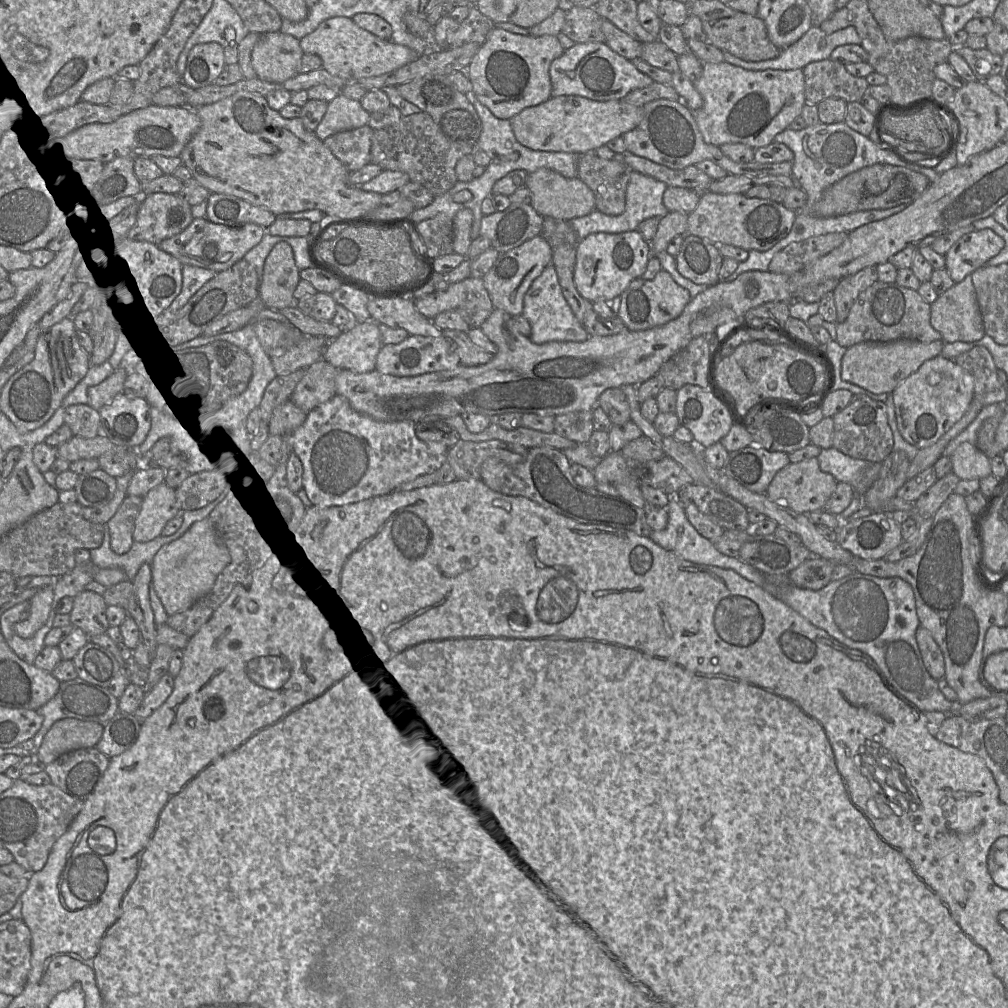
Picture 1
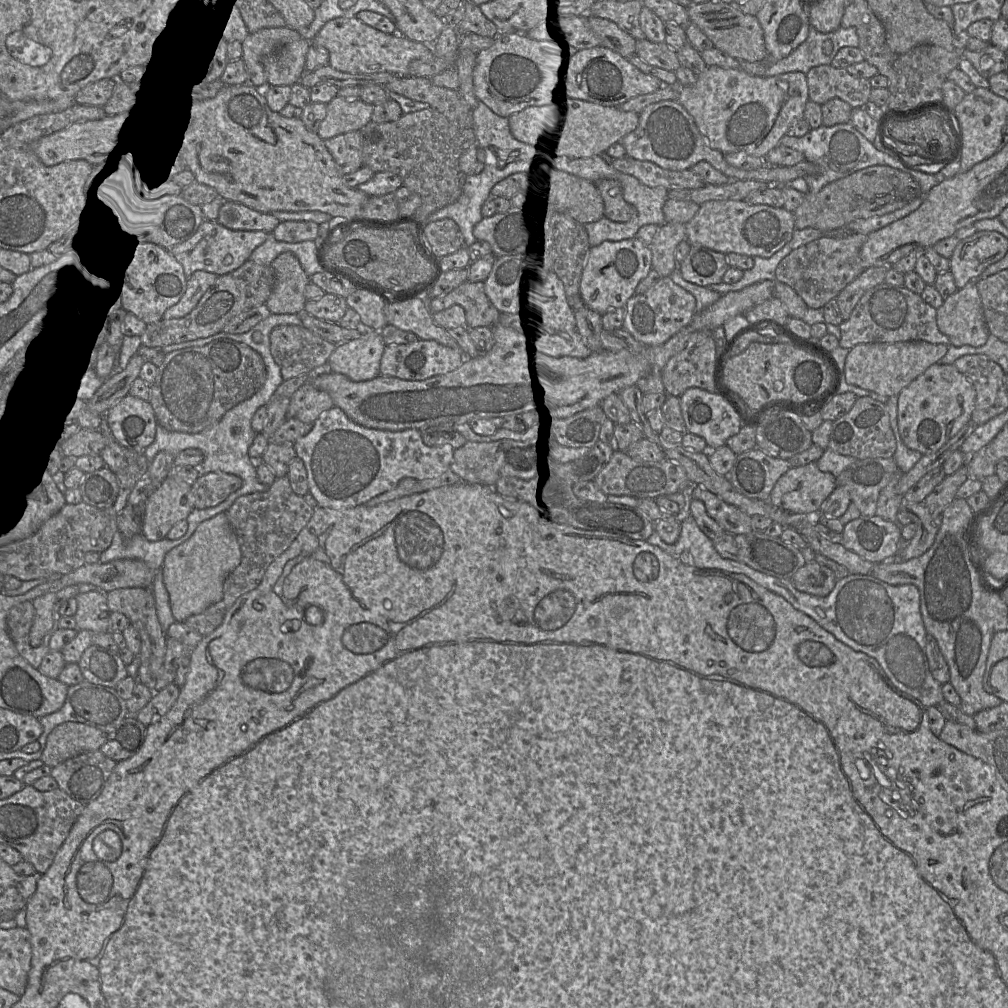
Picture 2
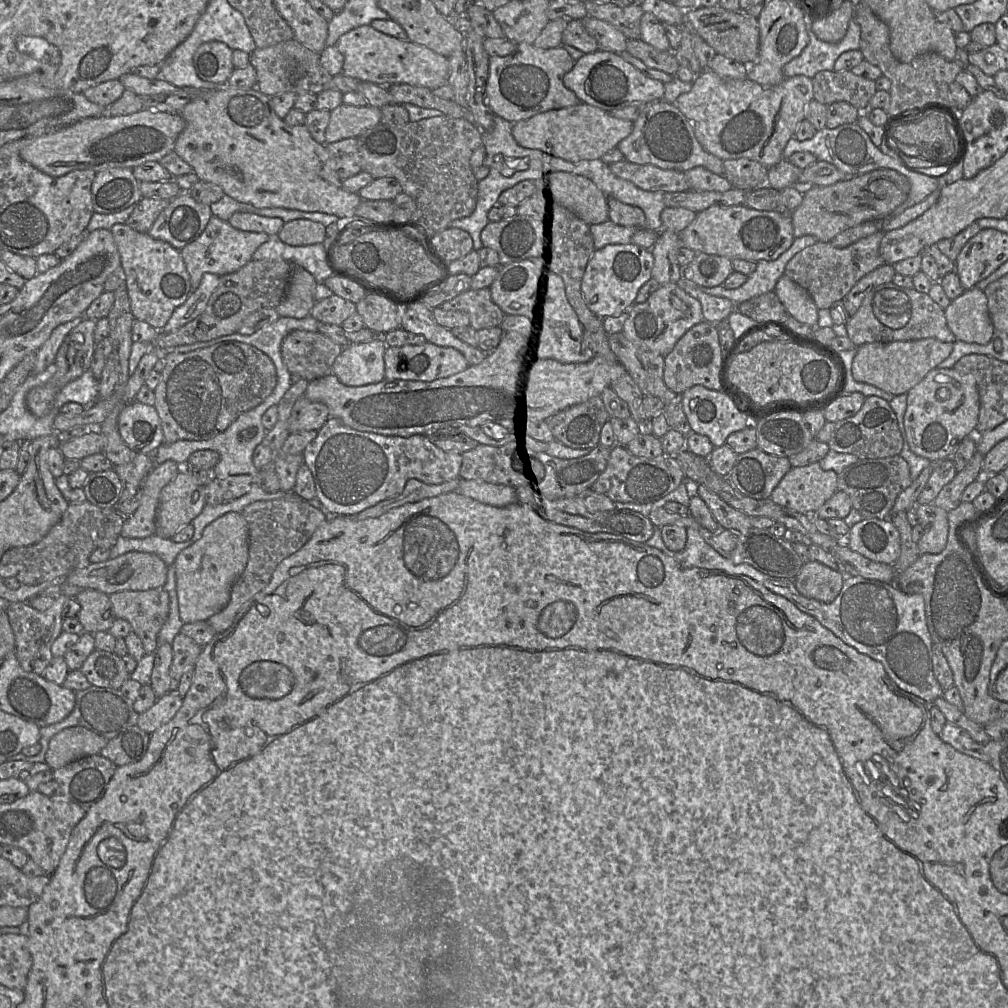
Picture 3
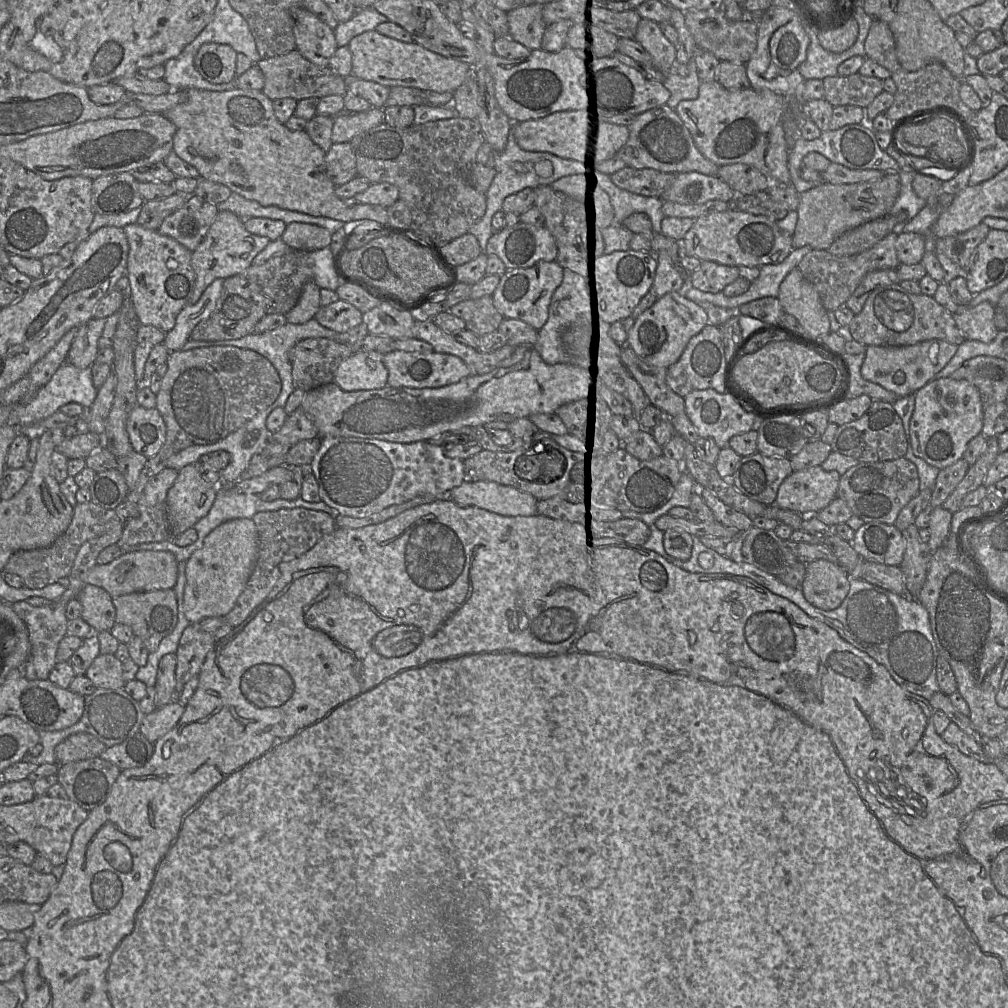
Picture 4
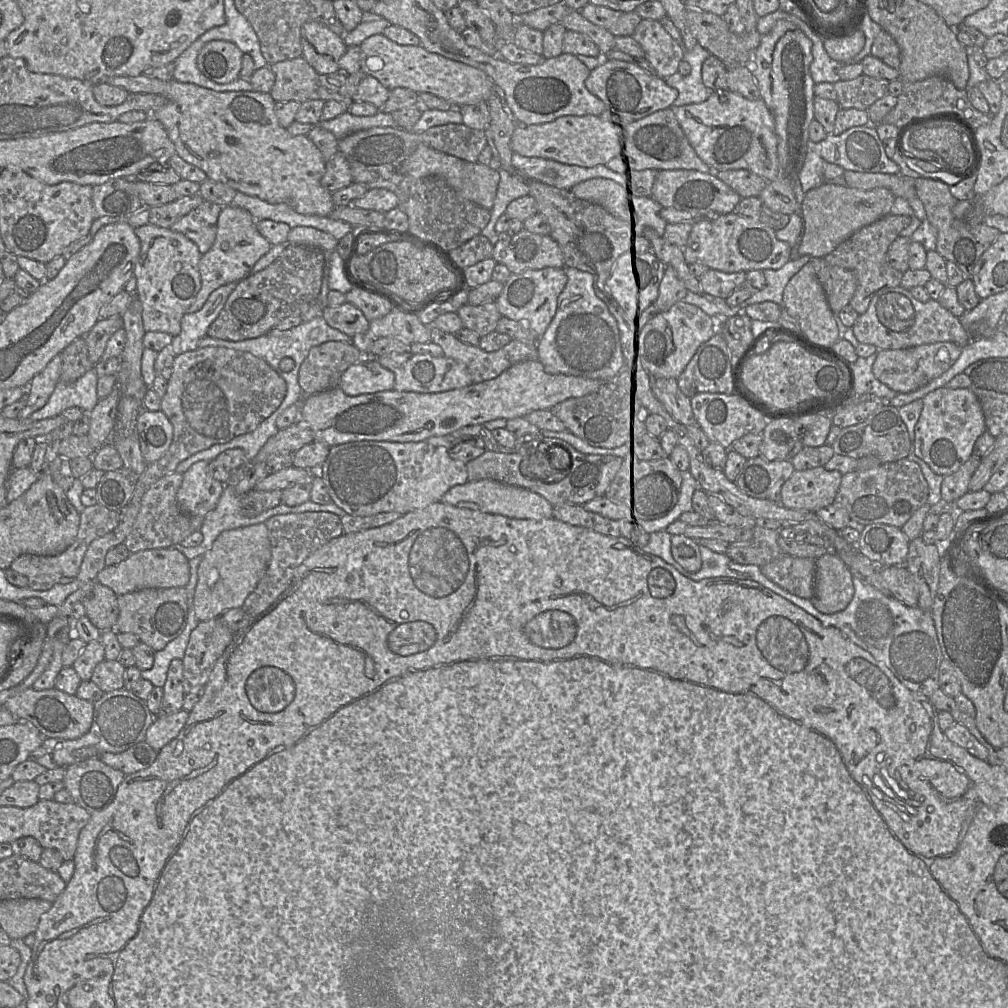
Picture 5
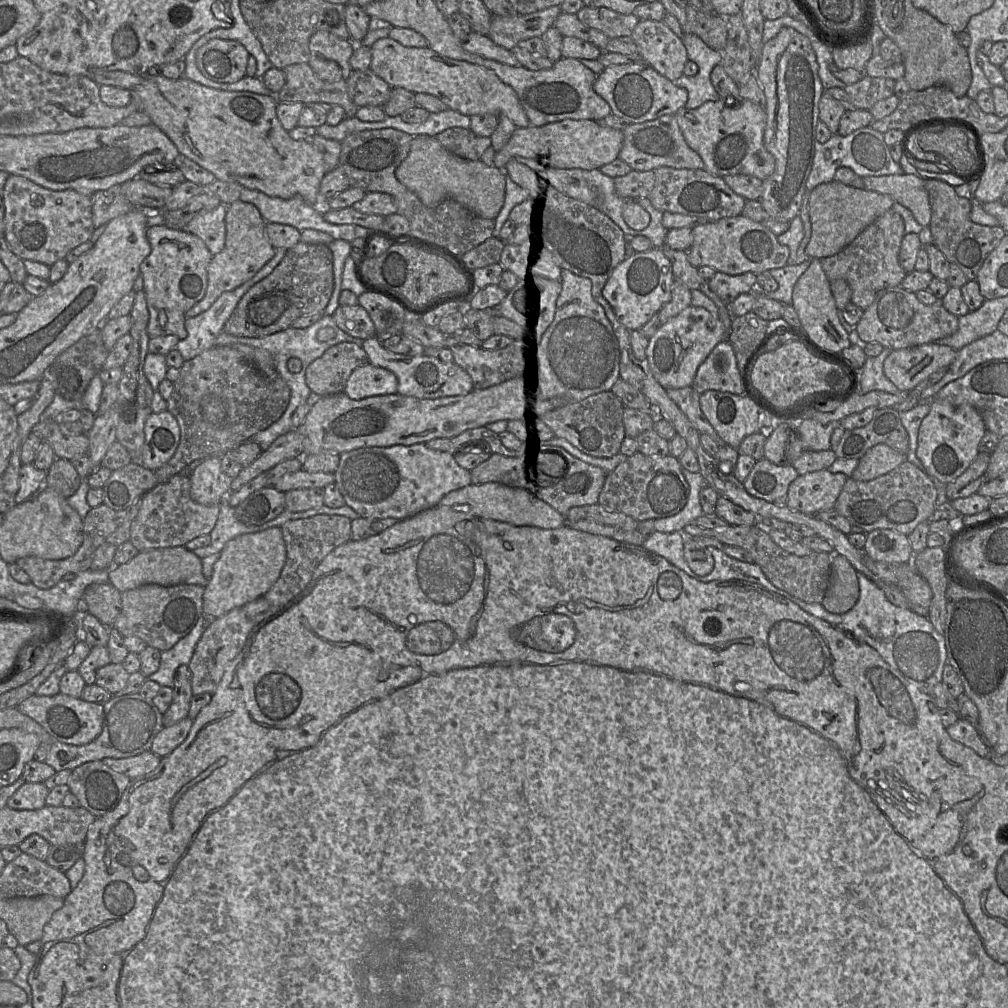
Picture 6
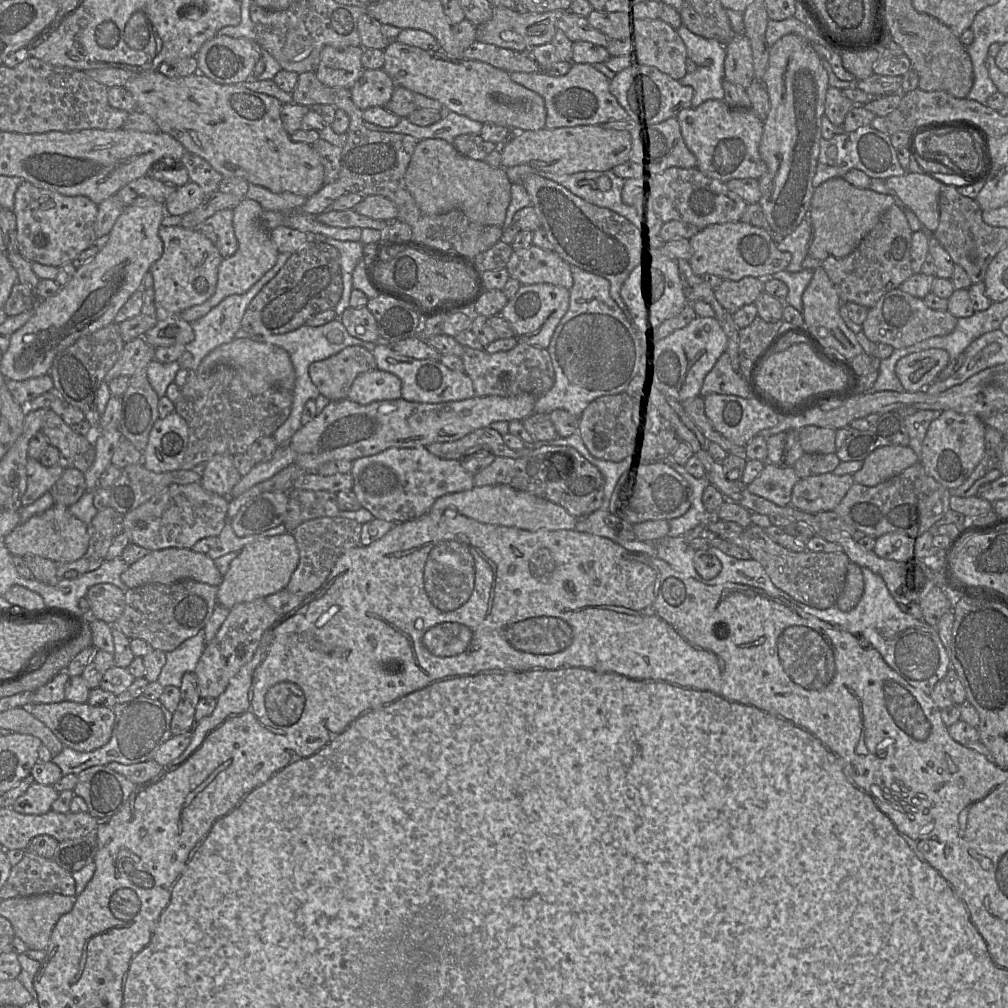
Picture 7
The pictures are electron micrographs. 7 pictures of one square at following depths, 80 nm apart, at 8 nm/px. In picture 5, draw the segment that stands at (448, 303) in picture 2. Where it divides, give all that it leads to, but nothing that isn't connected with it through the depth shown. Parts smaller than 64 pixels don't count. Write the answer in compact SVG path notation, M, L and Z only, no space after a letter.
M489 302L478 306L465 304L457 310L463 326L476 333L479 337L496 330L496 325L502 317L496 303Z

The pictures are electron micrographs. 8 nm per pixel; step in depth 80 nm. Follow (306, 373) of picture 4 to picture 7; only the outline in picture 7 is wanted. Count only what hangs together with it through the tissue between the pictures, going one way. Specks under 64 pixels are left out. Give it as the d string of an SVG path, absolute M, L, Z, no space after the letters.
M347 346L337 354L309 366L309 376L319 393L330 401L347 398L354 379L361 373L374 370L377 364L373 354L361 346Z

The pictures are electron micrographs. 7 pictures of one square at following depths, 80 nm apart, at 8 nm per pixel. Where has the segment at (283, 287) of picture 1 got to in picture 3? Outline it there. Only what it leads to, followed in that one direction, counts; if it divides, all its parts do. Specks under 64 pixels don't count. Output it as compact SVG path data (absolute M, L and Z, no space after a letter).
M293 266L286 295L275 308L280 317L305 318L315 304L314 292L317 282L300 266Z

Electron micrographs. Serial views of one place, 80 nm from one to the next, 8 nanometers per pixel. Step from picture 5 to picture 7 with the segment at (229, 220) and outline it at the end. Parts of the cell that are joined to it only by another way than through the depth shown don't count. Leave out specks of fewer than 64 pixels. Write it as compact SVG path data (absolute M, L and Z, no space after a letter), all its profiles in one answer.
M243 198L233 209L233 229L238 242L237 251L221 261L214 294L202 304L185 309L181 313L183 320L191 323L205 316L224 298L233 294L246 293L276 264L279 252L273 244L269 232L261 225L260 218L263 211L258 202L248 198Z

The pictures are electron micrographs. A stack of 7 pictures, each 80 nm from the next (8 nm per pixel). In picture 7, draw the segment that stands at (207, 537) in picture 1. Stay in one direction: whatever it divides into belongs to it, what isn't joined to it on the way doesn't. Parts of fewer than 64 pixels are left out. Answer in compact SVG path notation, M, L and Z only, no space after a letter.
M291 533L266 536L248 544L237 553L227 572L222 575L222 582L217 587L217 605L232 609L240 603L265 598L284 590L298 562L299 551Z

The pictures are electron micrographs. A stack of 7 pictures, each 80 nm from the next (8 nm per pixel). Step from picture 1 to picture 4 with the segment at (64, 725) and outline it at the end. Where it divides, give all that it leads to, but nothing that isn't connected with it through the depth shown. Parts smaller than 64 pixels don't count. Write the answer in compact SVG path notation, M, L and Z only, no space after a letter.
M75 733L55 747L56 764L98 757L106 748L105 744L89 733Z

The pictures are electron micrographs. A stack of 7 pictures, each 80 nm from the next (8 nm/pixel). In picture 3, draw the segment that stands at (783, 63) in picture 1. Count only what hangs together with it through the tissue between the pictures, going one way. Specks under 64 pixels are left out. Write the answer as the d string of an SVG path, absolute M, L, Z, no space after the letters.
M851 19L847 32L837 43L819 40L808 22L809 43L803 51L783 67L786 78L804 75L813 78L818 72L833 71L838 57L849 50L859 50L861 28Z

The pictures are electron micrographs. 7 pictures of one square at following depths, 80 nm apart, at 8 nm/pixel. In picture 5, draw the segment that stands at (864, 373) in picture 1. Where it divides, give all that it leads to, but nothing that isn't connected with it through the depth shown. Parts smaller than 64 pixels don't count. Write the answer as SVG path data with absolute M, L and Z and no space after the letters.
M936 342L906 349L878 349L872 371L879 381L897 393L912 392L947 371L960 356L961 348L953 342Z

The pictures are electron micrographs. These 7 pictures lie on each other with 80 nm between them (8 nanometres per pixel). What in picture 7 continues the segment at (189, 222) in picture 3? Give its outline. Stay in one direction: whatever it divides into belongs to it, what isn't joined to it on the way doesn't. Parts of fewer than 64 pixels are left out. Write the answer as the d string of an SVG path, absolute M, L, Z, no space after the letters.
M223 209L196 227L196 231L210 239L223 258L233 255L238 248L233 229L233 209Z

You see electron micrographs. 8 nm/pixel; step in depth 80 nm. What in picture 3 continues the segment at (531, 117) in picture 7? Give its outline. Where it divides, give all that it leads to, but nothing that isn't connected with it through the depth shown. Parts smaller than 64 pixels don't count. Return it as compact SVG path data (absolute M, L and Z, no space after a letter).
M370 25L359 26L343 34L335 46L344 56L342 73L359 81L383 87L410 84L430 90L448 84L449 62L446 57L423 45L384 34Z

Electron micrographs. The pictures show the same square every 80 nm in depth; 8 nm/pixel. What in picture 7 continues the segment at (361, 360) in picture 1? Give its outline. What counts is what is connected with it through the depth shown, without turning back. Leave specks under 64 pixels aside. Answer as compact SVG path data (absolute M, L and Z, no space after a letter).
M377 368L363 372L354 379L347 398L361 405L399 399L401 381L396 375Z

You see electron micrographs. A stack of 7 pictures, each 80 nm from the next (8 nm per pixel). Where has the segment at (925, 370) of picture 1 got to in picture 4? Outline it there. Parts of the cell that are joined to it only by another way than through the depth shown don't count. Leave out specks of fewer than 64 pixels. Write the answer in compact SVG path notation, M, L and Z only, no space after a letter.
M934 378L914 393L915 407L910 419L910 442L914 454L943 469L963 458L971 439L981 434L983 404L979 390L967 380Z

